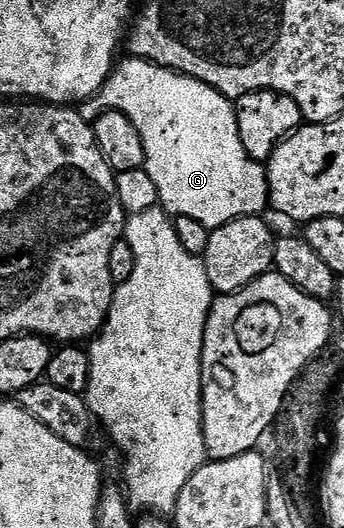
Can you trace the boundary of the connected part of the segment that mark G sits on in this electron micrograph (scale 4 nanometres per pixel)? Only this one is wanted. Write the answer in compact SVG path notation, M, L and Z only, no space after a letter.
M126 57L110 72L100 90L101 97L103 108L124 113L128 121L136 125L136 133L140 133L140 141L144 141L144 170L156 185L159 204L171 216L192 217L192 221L200 221L200 225L213 229L239 219L241 215L261 216L262 210L267 210L270 190L266 168L261 162L248 157L240 141L235 104L225 95L192 77L158 67L146 59Z

